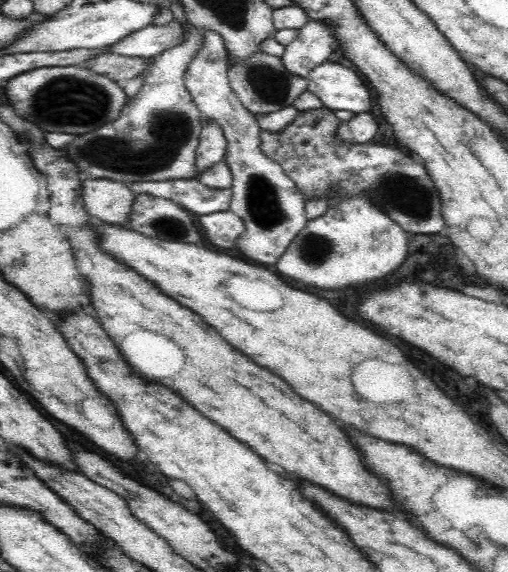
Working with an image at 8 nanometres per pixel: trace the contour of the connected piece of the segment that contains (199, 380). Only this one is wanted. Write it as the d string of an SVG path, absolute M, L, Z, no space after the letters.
M30 142L28 146L33 166L48 180L47 190L52 202L50 220L65 232L79 274L91 287L94 314L117 348L122 348L122 340L132 332L164 335L179 345L185 361L180 372L157 380L161 385L171 388L207 419L245 443L270 466L276 466L276 470L282 466L286 472L298 472L298 476L306 476L306 480L314 480L314 484L322 484L322 488L330 488L330 492L338 492L338 496L362 500L362 504L370 504L370 508L390 508L386 488L362 472L354 448L346 444L346 436L342 436L342 430L334 420L314 404L302 400L282 378L270 374L266 368L254 364L248 356L232 348L193 310L164 296L152 281L99 249L98 233L90 228L90 218L84 210L80 188L82 173L72 160L64 158L62 152L58 154L48 146L34 146Z

